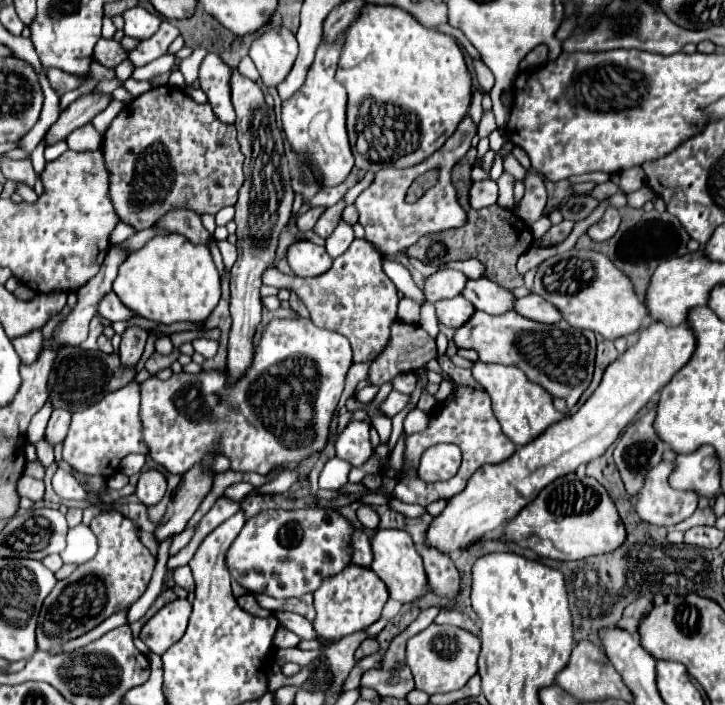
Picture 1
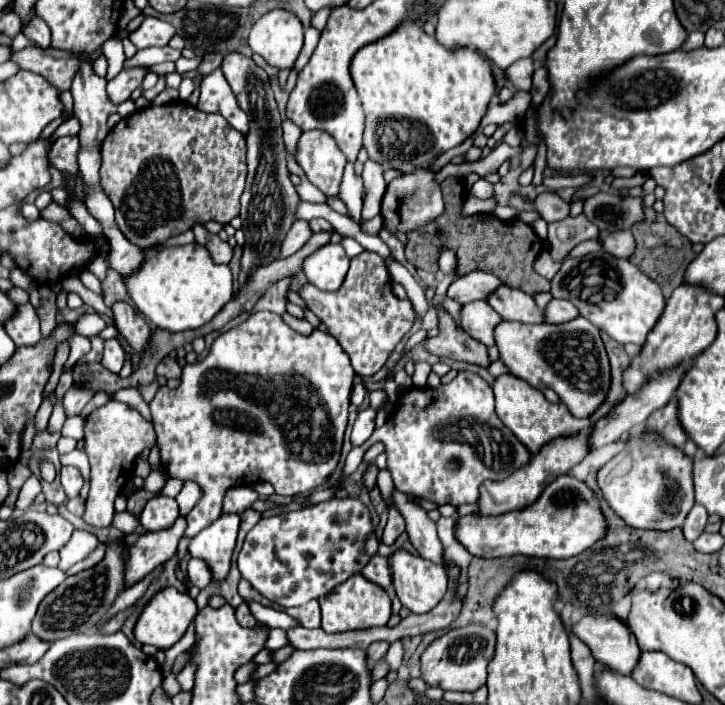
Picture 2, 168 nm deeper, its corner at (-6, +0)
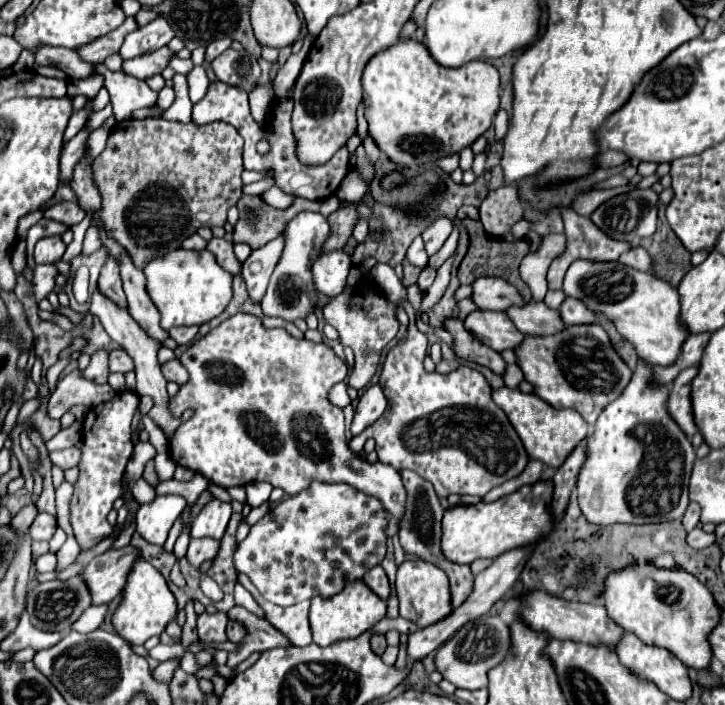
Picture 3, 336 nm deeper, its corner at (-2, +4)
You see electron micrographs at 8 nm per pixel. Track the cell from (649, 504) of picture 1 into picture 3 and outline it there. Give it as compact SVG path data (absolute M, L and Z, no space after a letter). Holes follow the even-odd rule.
M638 360L638 368L632 374L626 390L604 408L598 422L588 436L588 458L578 474L578 502L582 514L592 524L652 524L652 522L670 522L682 518L688 506L688 478L696 460L694 448L684 432L668 418L664 410L664 398L668 398L668 386L652 388L650 386L652 366Z

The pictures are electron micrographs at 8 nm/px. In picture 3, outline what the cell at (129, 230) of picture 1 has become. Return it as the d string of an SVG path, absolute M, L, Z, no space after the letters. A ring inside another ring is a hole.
M84 108L84 110L76 112L76 114L72 114L72 118L70 118L70 122L68 122L68 128L66 128L66 132L64 132L64 144L66 144L68 140L72 140L72 138L84 128L84 114L90 114L90 112Z

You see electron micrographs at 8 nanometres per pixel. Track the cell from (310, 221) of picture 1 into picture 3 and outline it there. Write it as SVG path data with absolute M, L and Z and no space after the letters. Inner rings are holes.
M284 234L276 236L262 248L252 250L252 254L242 264L242 278L246 280L248 294L252 300L256 300L256 302L262 300L268 280L282 256L282 250L284 250Z

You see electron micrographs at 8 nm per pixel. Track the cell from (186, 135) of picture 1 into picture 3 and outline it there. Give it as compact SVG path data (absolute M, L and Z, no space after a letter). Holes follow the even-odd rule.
M164 118L122 120L110 136L104 152L96 156L92 170L102 194L104 226L132 254L136 266L144 268L152 258L168 254L182 246L182 240L192 236L200 226L224 226L226 214L242 198L242 138L226 122L210 122L196 126L194 122L170 122Z

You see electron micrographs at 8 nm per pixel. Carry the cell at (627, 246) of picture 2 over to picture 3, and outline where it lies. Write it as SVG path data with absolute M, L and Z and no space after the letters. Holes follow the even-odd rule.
M632 246L632 248L626 250L618 260L624 262L626 266L636 268L636 270L650 272L650 258L648 258L648 252L646 252L642 246Z

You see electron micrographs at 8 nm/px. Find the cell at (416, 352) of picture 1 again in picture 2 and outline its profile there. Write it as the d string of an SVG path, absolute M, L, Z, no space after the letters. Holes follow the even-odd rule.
M442 308L438 309L438 317L440 317L438 336L426 340L426 348L432 354L442 356L442 358L450 358L450 360L462 360L462 362L478 364L484 368L490 366L488 350L484 344L480 344L472 336L464 334L464 330L460 330L456 326L454 318Z

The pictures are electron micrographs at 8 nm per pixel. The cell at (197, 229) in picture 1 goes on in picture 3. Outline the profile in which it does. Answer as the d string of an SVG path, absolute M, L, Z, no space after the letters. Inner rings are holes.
M212 238L212 240L208 240L208 246L206 246L214 256L216 256L216 262L224 268L224 270L228 270L230 274L236 274L238 270L240 270L240 262L238 262L238 258L234 256L234 250L232 250L232 244L230 242L226 242L224 238Z

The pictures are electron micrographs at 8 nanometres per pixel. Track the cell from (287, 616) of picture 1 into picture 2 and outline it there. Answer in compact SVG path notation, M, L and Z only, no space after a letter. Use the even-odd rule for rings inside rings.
M248 602L248 608L252 608L252 616L254 616L258 622L262 622L262 624L266 624L266 626L270 626L270 628L290 630L290 628L300 626L292 616L288 616L288 614L284 614L284 612L278 612L278 610L274 610L274 608L262 606L262 604L258 604L258 602Z

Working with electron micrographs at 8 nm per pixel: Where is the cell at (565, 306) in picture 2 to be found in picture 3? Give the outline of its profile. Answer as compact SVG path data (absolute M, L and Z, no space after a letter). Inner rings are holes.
M566 298L558 308L558 312L560 312L560 318L566 322L566 326L596 322L596 316L576 298Z

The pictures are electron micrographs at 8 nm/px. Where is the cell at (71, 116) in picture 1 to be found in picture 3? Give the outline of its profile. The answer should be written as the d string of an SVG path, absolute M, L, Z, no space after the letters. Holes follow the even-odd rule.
M166 46L160 48L160 50L154 50L154 52L148 52L144 56L136 56L132 60L126 60L124 66L122 66L122 72L134 76L134 78L142 78L146 80L148 76L154 76L154 74L160 74L166 66L168 66L168 60L174 52L170 52Z

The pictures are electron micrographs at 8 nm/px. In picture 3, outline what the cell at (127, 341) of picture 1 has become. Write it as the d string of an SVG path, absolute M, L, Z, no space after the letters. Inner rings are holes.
M112 258L106 260L102 272L100 272L100 278L98 278L98 290L102 296L110 298L116 306L128 310L128 302L124 298L124 290L120 286L120 274L116 270L116 262L112 262Z

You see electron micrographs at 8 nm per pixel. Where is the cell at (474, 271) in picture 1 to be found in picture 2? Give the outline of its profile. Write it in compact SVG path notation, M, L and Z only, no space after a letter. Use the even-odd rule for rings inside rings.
M446 250L440 254L440 260L438 260L438 268L448 274L448 272L454 272L456 270L456 254L452 250Z

